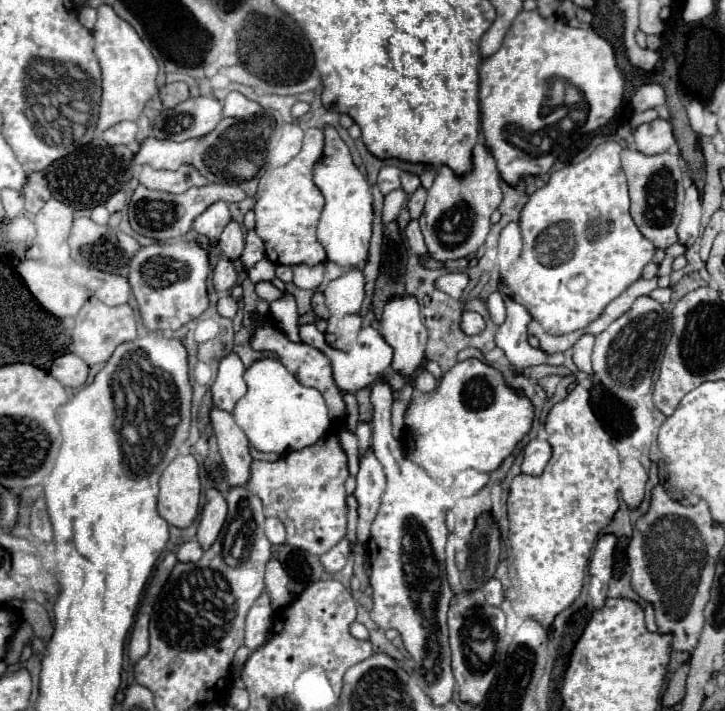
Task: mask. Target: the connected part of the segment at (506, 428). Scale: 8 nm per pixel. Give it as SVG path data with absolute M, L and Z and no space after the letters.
M476 358L464 360L442 376L440 386L426 400L414 398L410 402L404 416L406 430L412 440L408 454L414 462L420 462L420 466L432 476L440 474L440 470L460 472L466 468L478 472L494 472L502 464L502 460L512 454L514 446L524 438L524 434L532 428L532 420L534 420L532 402L524 394L508 388L504 384L502 374L496 368Z

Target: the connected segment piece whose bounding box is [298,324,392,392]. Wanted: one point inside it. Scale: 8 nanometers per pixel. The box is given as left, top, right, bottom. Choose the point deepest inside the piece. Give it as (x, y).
(371, 355)

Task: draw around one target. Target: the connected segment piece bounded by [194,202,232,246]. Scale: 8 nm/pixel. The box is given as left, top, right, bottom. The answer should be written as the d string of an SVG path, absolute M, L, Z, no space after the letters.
M214 202L206 212L202 212L196 220L194 220L194 230L202 236L208 238L208 242L212 246L216 246L218 236L222 234L224 226L232 220L228 204L226 202Z

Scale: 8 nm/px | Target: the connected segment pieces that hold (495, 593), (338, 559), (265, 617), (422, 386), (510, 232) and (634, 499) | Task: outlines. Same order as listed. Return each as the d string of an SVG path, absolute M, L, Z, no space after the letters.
M490 578L484 586L482 586L484 594L486 594L486 602L488 604L494 604L494 606L500 606L502 600L504 600L504 588L500 584L500 580L496 578Z
M344 538L344 540L340 540L330 552L322 554L322 556L320 556L320 562L322 562L322 566L324 566L326 572L336 574L336 572L340 572L340 570L344 568L348 556L350 556L350 546L348 546L348 540Z
M262 594L254 602L252 610L248 612L244 646L252 652L254 652L254 648L260 648L268 640L268 636L272 632L272 626L274 626L274 610L270 606L270 598L266 594Z
M424 370L414 380L414 388L418 388L420 392L432 392L436 388L436 380L434 380L434 376L428 370Z
M510 222L502 234L500 234L500 254L498 254L498 264L500 264L500 274L506 276L514 260L518 258L522 250L522 236L520 236L520 226L516 222Z
M624 458L622 470L620 470L620 494L622 500L628 504L628 508L640 506L644 498L644 486L648 480L648 472L640 464L640 460Z

